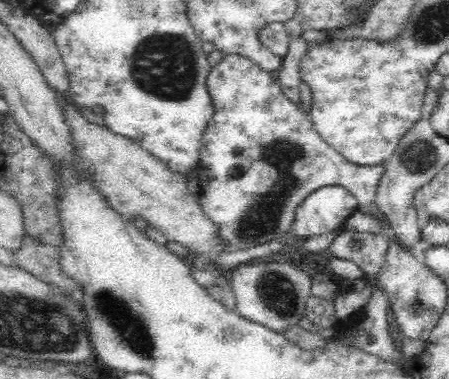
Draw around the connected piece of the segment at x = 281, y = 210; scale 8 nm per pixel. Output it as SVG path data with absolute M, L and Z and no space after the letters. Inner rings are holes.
M228 55L224 57L218 65L212 67L212 73L208 75L206 79L206 85L210 89L210 97L214 101L214 117L210 121L210 125L206 127L204 131L204 137L202 137L202 147L200 147L200 163L198 163L198 179L200 179L200 195L198 195L198 203L204 211L204 215L214 223L216 227L216 237L222 241L224 249L230 249L230 251L238 251L238 249L250 249L250 247L258 247L262 243L270 243L270 239L276 239L276 237L268 237L264 233L268 231L278 231L278 233L286 233L292 229L294 221L296 221L296 211L298 207L316 191L316 189L322 189L322 187L328 187L328 185L338 185L338 187L344 187L348 189L350 193L354 193L354 197L358 199L358 209L362 213L370 213L370 215L376 215L380 213L380 209L374 205L374 197L378 195L378 185L380 185L380 179L382 179L382 173L384 173L384 165L354 165L350 161L346 161L344 155L340 155L338 151L334 151L332 147L326 145L326 141L322 141L322 137L318 135L318 131L314 129L314 123L310 121L308 115L304 115L300 111L298 105L294 105L284 93L282 93L282 87L280 83L276 81L276 75L274 73L268 73L264 69L260 69L252 59L248 57L242 57L242 55Z

